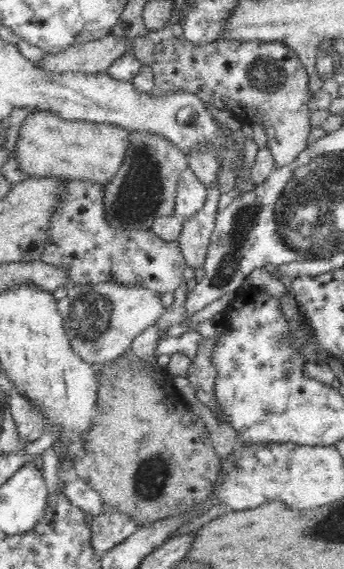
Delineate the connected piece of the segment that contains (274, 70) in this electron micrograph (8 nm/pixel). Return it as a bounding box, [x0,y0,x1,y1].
[151,37,316,169]

